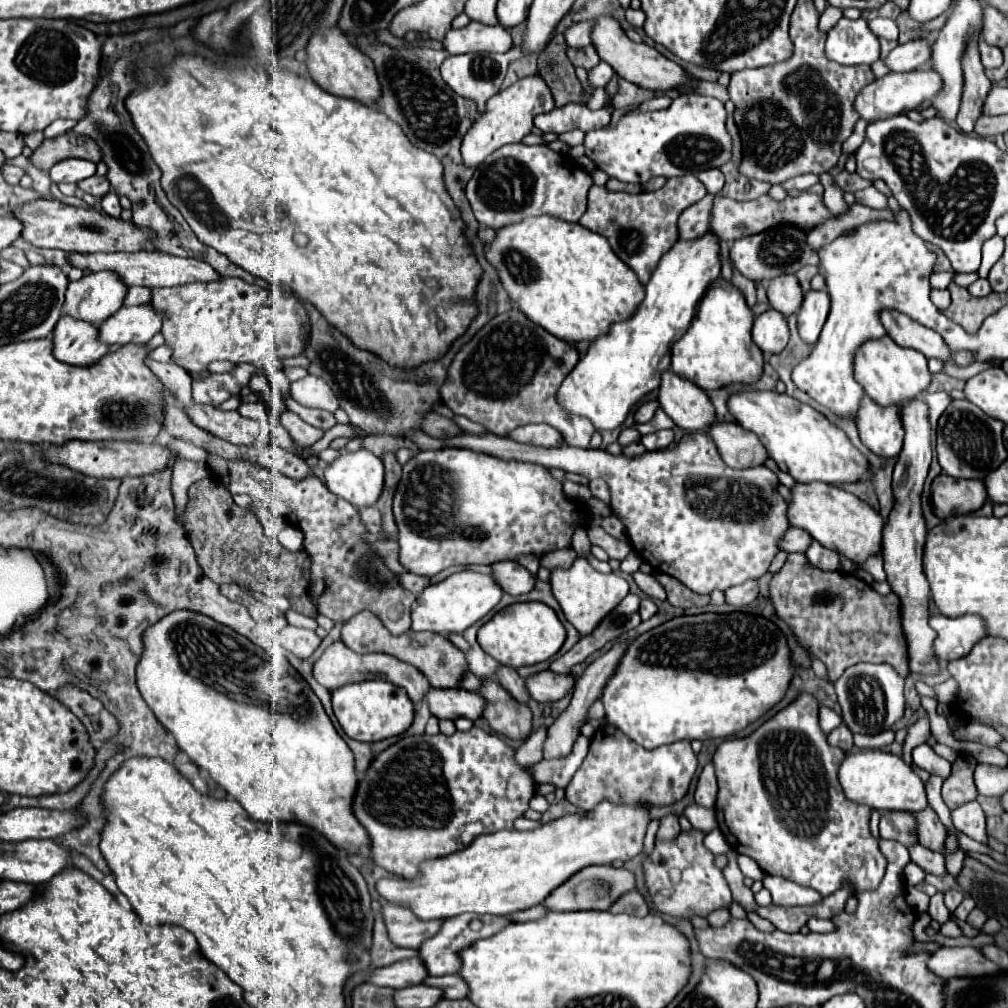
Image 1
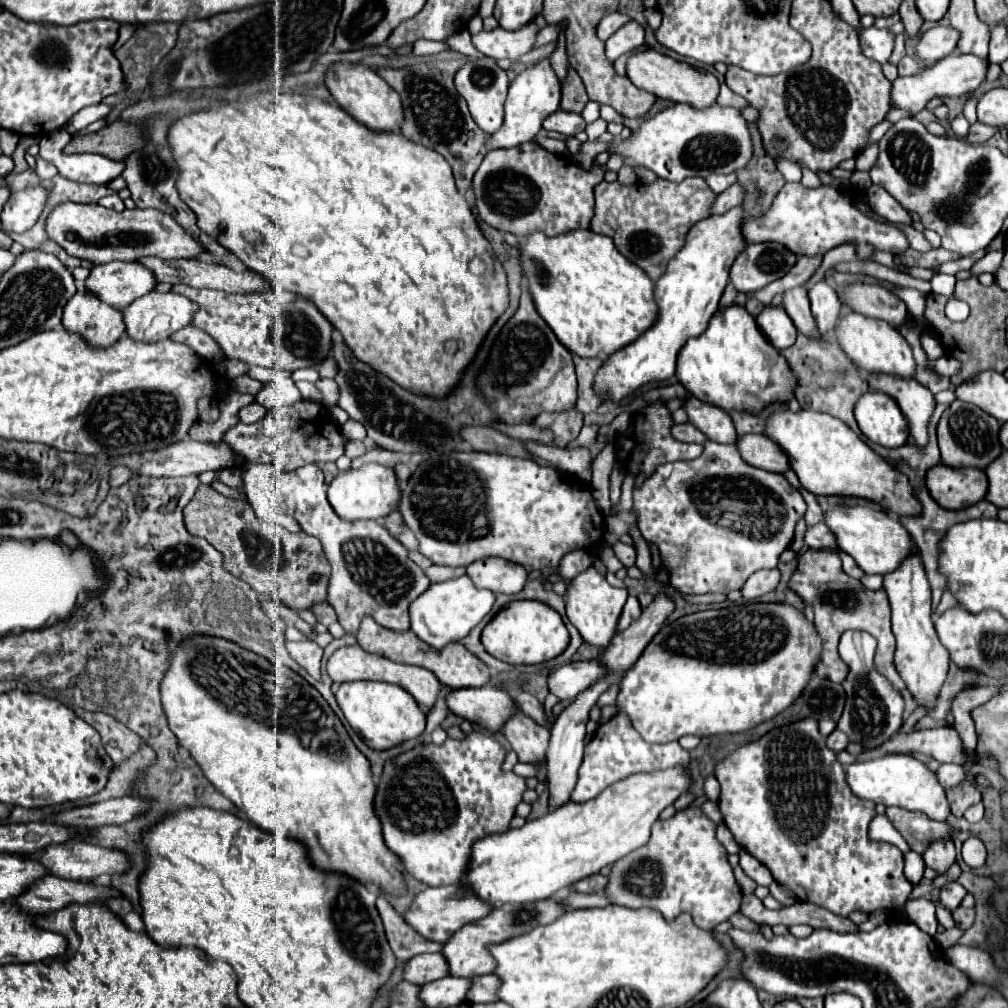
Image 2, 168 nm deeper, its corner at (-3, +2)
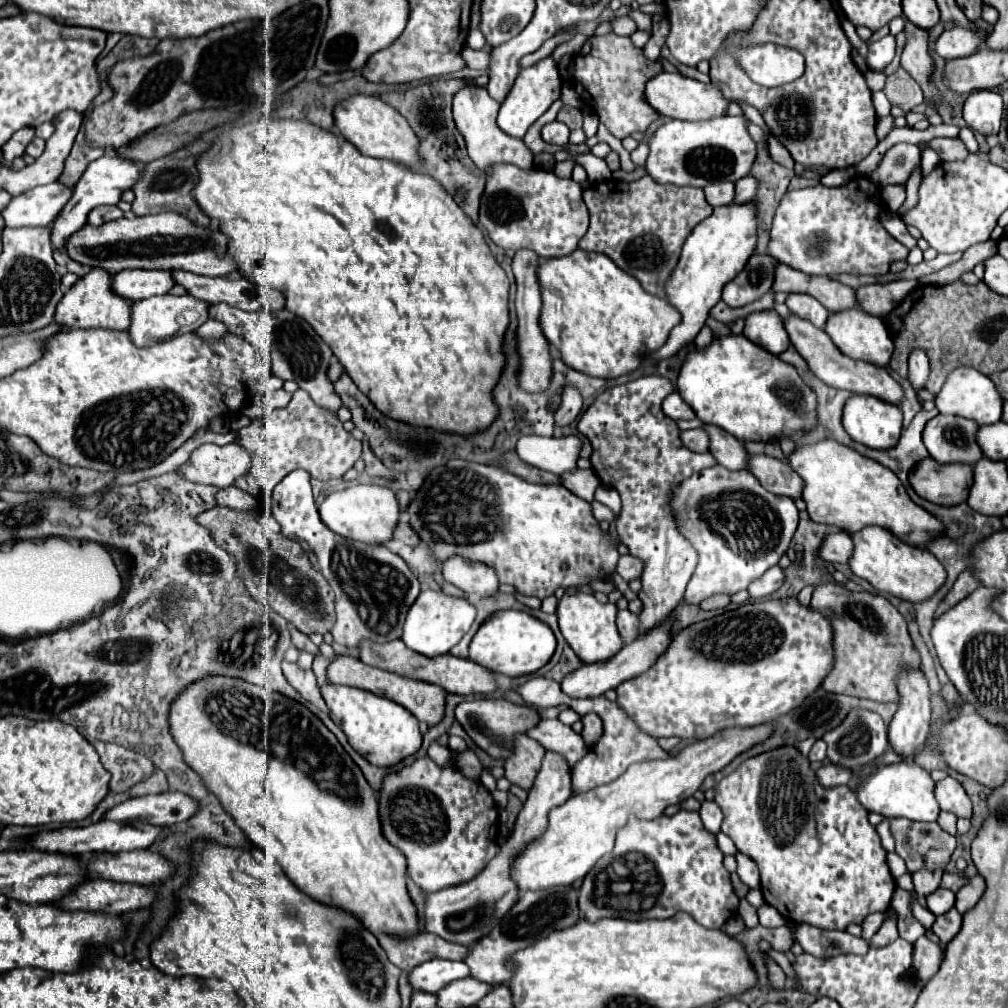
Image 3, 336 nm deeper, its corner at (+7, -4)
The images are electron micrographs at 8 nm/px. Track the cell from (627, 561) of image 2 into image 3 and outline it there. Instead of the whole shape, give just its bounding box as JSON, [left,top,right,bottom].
[617,555,645,583]

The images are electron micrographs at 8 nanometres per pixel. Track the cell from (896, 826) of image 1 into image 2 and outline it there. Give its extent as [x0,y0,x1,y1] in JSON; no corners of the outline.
[887,807,949,853]

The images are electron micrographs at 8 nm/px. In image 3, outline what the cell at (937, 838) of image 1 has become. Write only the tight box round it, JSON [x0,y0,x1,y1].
[913,871,943,897]

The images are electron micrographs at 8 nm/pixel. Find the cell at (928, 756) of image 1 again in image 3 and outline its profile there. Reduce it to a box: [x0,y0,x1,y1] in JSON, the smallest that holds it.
[935,777,971,817]

